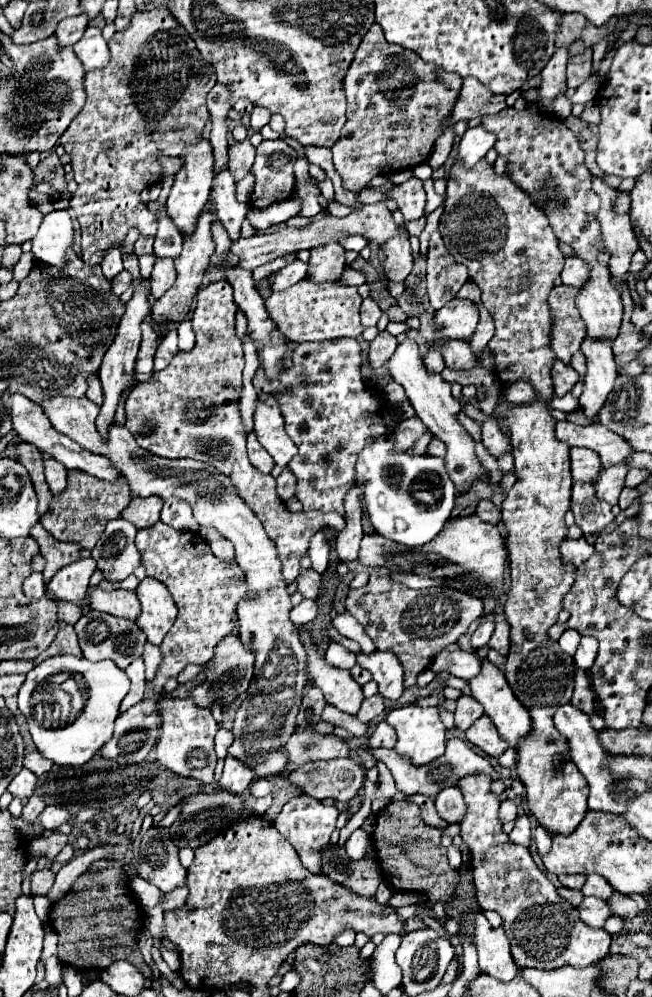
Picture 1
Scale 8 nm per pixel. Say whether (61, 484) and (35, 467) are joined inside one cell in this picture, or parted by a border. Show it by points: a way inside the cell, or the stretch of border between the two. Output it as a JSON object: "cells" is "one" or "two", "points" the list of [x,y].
{"cells":"two","points":[[42,452],[42,458],[44,459],[45,466],[45,477],[53,496]]}

